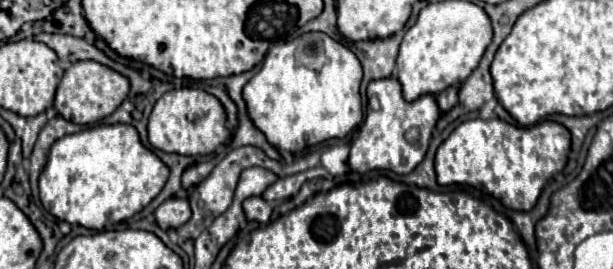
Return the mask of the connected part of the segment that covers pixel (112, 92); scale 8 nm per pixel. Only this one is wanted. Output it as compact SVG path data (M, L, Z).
M82 60L82 62L72 64L64 72L64 76L58 84L58 90L56 90L54 108L64 120L86 126L86 124L94 124L102 118L110 116L124 102L128 90L130 90L130 84L122 74L118 74L118 72L110 70L108 66L98 64L94 60Z

